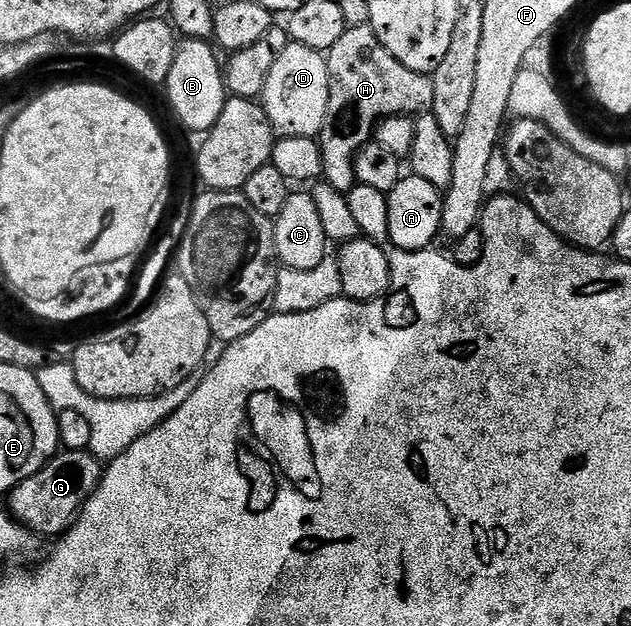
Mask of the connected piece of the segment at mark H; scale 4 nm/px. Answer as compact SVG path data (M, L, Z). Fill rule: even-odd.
M367 25L365 27L347 27L344 37L332 45L332 49L326 55L328 65L328 81L330 92L328 93L328 113L324 117L322 132L318 134L317 143L322 150L322 174L324 182L332 185L338 191L350 193L356 187L354 177L354 159L364 144L371 142L372 136L379 123L383 119L393 115L417 116L419 113L430 111L432 105L432 81L430 76L421 75L408 65L396 61L392 53L376 37L376 33Z

